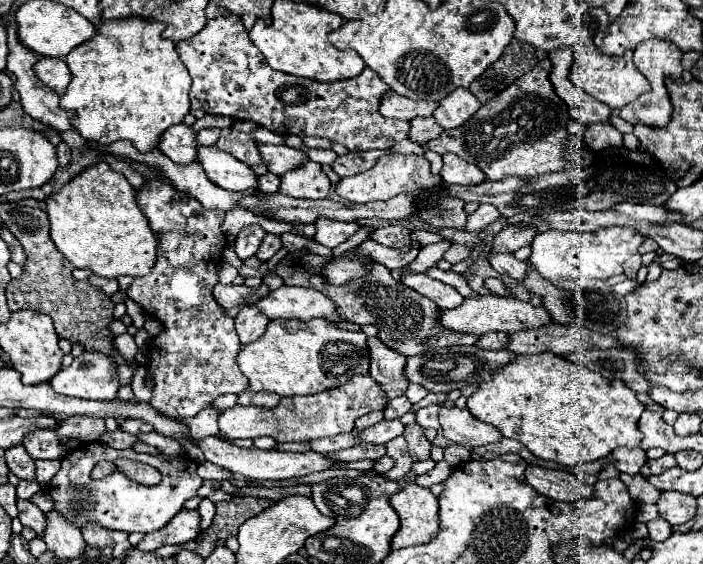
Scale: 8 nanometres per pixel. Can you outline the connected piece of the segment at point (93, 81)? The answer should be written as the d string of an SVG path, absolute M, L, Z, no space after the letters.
M105 19L97 23L95 35L89 41L81 43L65 57L73 79L67 91L61 95L61 109L73 115L73 127L81 133L83 139L91 139L105 145L119 139L127 139L141 153L147 153L149 149L155 149L159 145L159 137L167 127L181 123L183 117L189 113L191 77L175 51L175 43L171 39L161 37L163 29L165 25L155 19Z

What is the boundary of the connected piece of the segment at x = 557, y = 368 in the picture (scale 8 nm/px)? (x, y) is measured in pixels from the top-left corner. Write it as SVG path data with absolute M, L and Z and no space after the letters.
M553 353L519 355L513 363L495 371L489 383L481 383L479 391L467 399L467 407L473 417L495 425L503 437L523 443L535 457L569 467L609 457L617 447L639 447L643 439L637 429L637 421L645 407L635 399L635 391L631 387L627 387L621 379L607 379L601 373L589 371Z

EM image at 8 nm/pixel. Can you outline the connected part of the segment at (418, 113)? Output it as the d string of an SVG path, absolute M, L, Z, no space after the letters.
M387 91L381 97L379 113L389 119L403 119L411 121L415 117L431 117L437 109L435 101L413 101L409 97L401 97L395 91Z

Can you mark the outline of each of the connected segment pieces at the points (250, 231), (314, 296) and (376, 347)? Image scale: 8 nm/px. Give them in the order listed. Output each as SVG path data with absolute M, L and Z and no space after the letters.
M259 225L243 227L239 231L237 239L235 239L235 253L237 253L237 257L243 261L243 259L255 255L259 245L261 245L261 241L263 241L263 237L265 237L265 231Z
M283 285L267 295L263 301L257 301L257 307L263 309L269 319L311 321L319 317L333 323L343 321L343 317L337 313L337 305L327 295L305 287Z
M369 337L367 347L369 347L369 357L371 357L371 367L369 367L371 377L379 381L383 389L387 389L389 399L405 395L407 385L409 385L403 377L405 357L401 353L387 349L377 337Z

